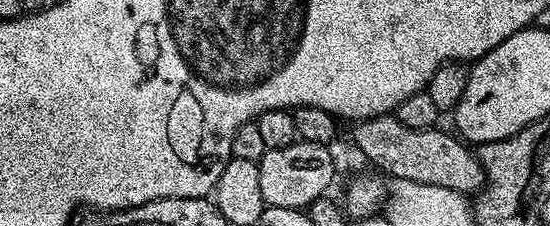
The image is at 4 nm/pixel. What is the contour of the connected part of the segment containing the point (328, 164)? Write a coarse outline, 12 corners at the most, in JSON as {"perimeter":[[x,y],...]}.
{"perimeter":[[297,139],[258,161],[269,208],[307,209],[329,191],[336,164]]}

